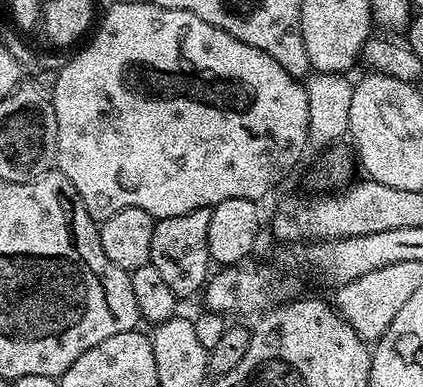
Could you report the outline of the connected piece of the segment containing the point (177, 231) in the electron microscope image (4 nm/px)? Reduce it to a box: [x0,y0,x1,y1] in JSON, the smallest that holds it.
[150,209,213,299]

